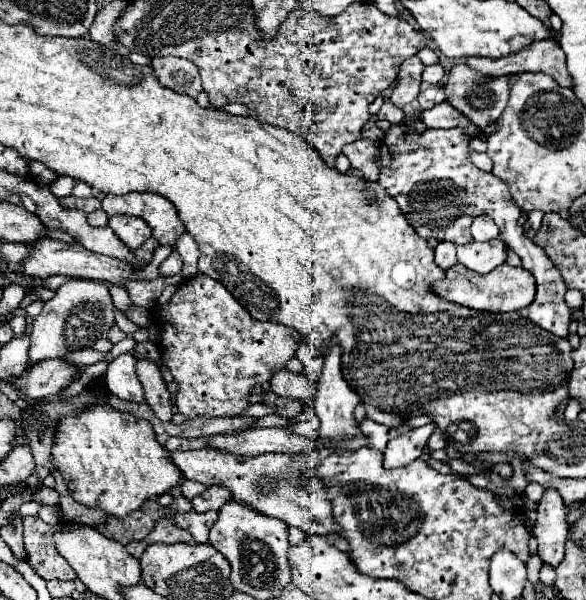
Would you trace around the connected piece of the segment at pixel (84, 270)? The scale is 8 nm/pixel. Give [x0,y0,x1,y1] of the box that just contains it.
[24,239,172,287]

